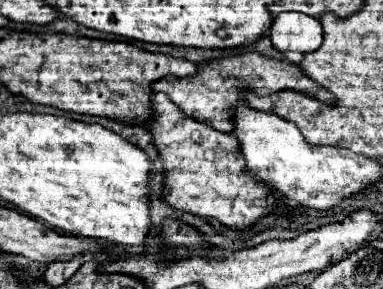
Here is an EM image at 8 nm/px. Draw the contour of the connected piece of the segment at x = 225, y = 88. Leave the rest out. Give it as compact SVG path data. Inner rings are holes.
M256 52L240 54L240 56L230 56L222 60L214 60L208 64L198 66L198 72L188 78L164 78L152 84L156 92L164 92L174 104L178 104L190 118L204 122L220 132L232 132L234 130L234 106L244 104L242 92L250 90L258 96L268 96L280 90L296 90L300 94L306 94L308 98L316 98L324 104L336 104L334 94L330 94L324 86L316 84L312 78L308 78L296 64L282 62L282 60L272 60L264 58Z

